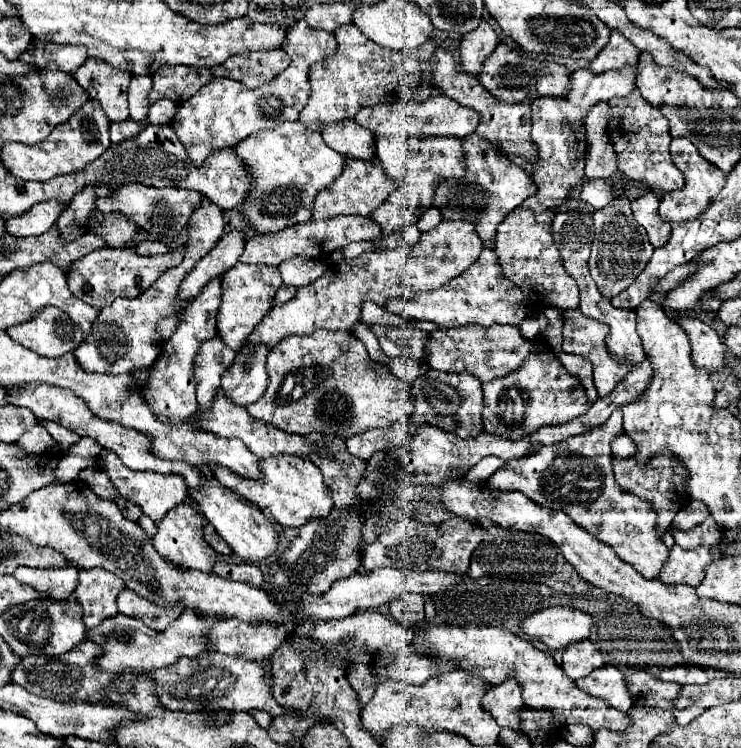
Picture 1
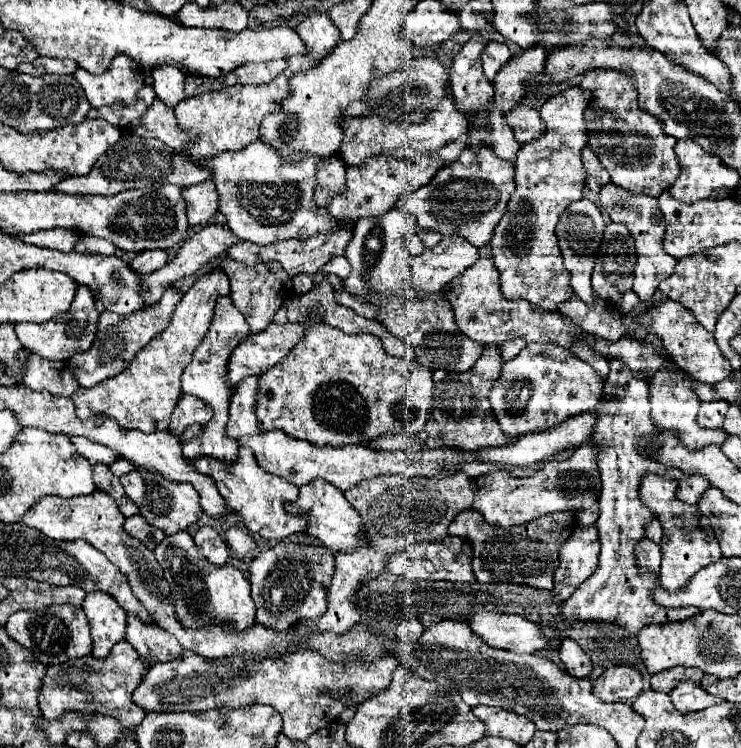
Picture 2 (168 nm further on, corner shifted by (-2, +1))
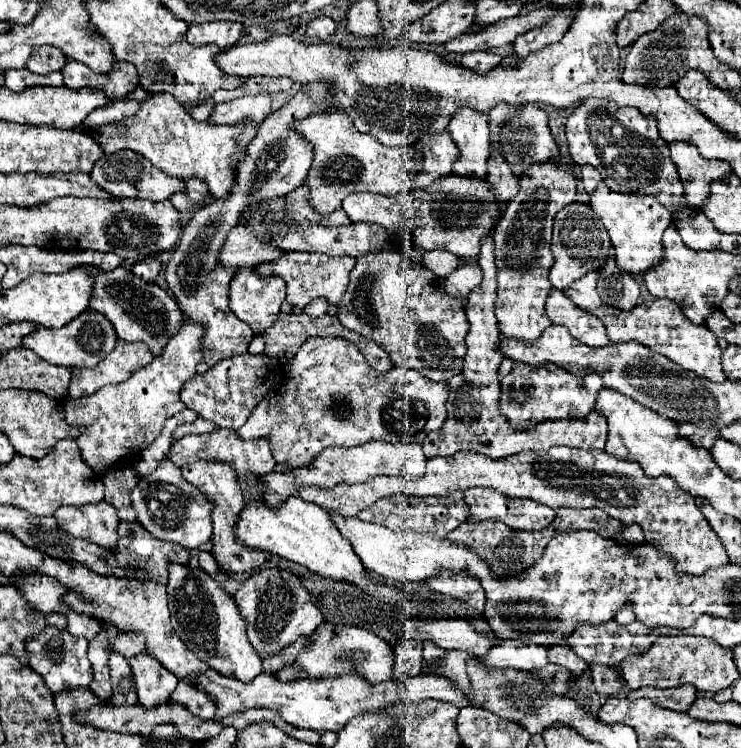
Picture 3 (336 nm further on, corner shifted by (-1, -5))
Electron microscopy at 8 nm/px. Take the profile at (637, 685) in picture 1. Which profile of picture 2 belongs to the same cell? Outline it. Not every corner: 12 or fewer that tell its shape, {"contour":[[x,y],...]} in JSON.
{"contour":[[680,682],[670,698],[680,712],[718,704],[696,682]]}

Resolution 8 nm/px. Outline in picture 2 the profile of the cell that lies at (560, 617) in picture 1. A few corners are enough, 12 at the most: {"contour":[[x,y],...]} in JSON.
{"contour":[[478,610],[474,634],[498,650],[540,652],[548,640],[524,616]]}

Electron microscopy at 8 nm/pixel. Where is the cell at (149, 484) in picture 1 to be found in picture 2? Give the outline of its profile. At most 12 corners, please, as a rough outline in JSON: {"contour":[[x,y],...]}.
{"contour":[[128,472],[124,492],[152,526],[188,530],[202,506],[190,484]]}

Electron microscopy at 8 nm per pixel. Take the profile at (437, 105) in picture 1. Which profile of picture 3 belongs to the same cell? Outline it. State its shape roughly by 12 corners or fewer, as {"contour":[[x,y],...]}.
{"contour":[[345,112],[295,128],[313,144],[311,204],[329,214],[353,192],[397,196],[423,168]]}

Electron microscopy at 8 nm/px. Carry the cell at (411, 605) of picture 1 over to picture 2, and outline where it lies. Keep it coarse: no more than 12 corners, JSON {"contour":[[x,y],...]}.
{"contour":[[418,618],[400,622],[396,636],[402,642],[416,642],[424,632]]}

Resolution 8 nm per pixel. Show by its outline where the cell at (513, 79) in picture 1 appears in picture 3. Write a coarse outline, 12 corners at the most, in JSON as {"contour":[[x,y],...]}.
{"contour":[[467,52],[461,60],[473,72],[487,74],[499,66],[499,54]]}

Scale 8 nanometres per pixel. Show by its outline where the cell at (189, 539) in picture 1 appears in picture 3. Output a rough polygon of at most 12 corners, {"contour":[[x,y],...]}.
{"contour":[[169,562],[171,626],[219,674],[251,682],[261,658],[235,598]]}

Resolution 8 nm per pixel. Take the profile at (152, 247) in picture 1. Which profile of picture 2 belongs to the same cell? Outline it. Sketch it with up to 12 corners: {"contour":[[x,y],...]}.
{"contour":[[164,250],[136,254],[130,266],[138,274],[152,274],[168,262]]}

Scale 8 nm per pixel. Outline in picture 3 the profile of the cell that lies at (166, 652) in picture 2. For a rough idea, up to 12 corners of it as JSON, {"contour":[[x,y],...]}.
{"contour":[[147,654],[127,662],[139,704],[151,708],[169,700],[179,684]]}

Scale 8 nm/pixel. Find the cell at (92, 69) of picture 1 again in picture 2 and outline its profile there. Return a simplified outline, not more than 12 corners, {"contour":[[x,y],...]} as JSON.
{"contour":[[124,54],[100,76],[78,68],[94,108],[132,104],[144,86],[140,66]]}

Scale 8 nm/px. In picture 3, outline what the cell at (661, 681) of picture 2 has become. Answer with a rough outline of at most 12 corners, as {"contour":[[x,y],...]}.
{"contour":[[639,688],[629,698],[649,698],[661,708],[687,712],[697,688]]}

